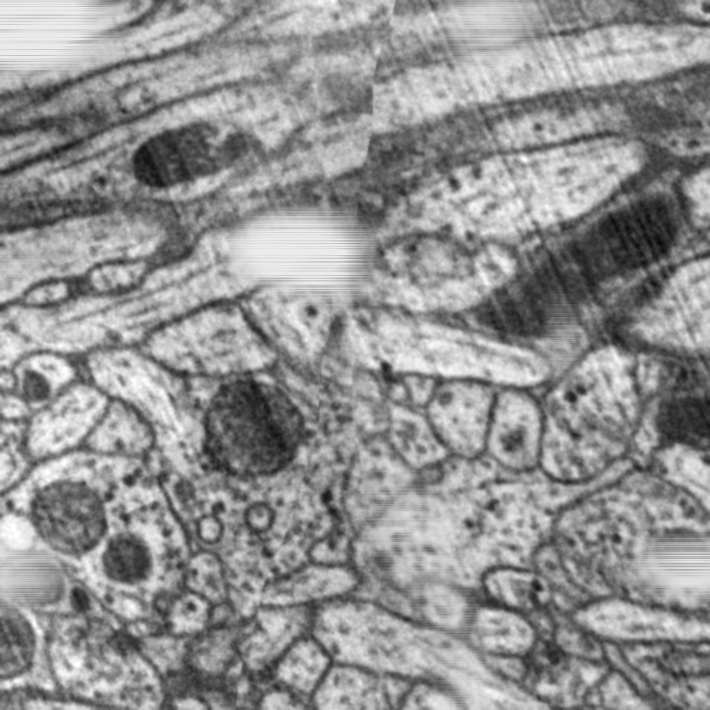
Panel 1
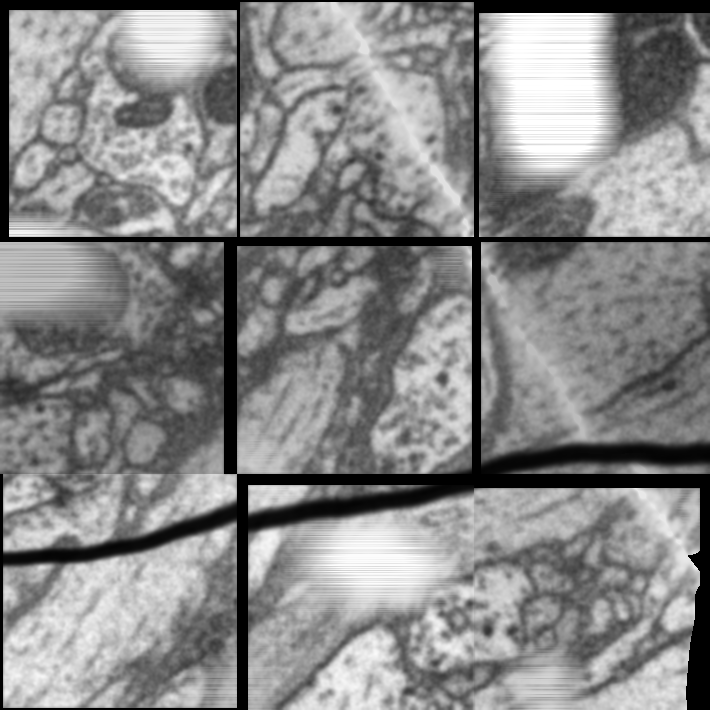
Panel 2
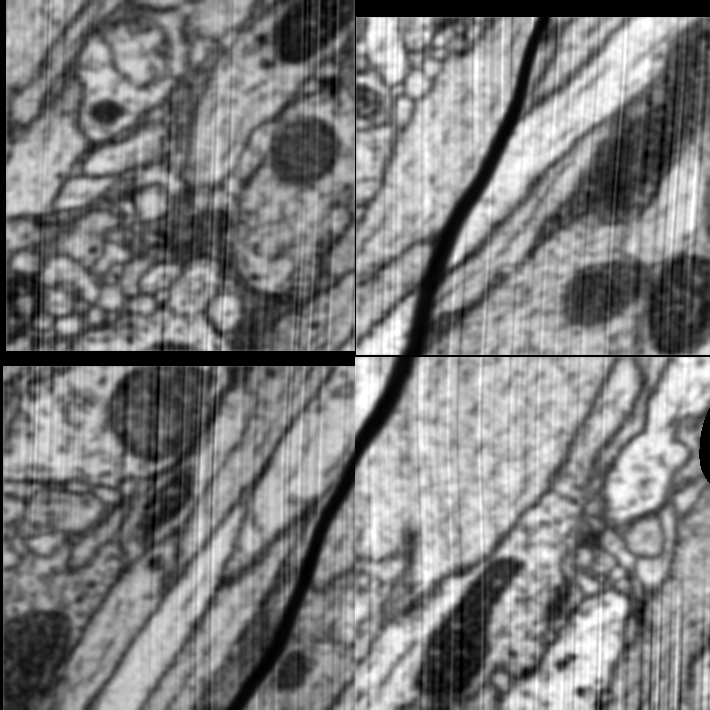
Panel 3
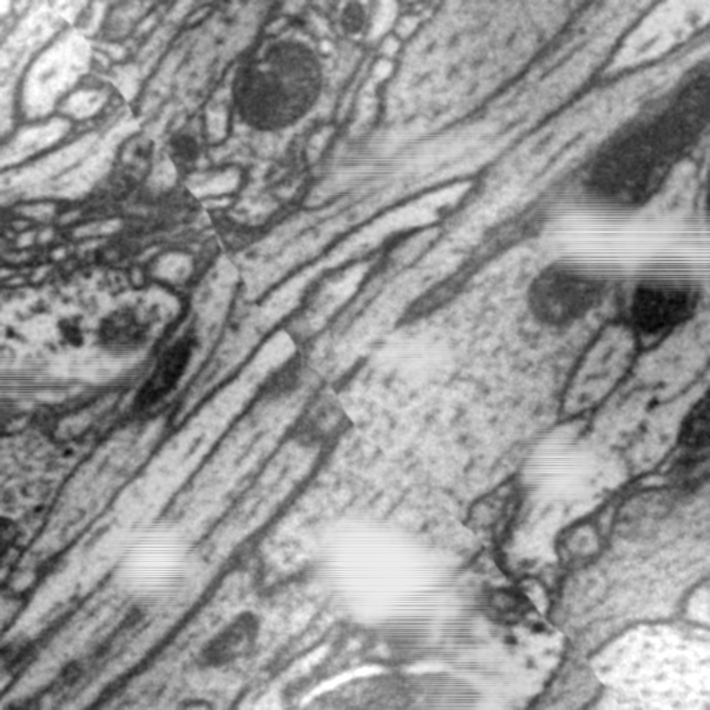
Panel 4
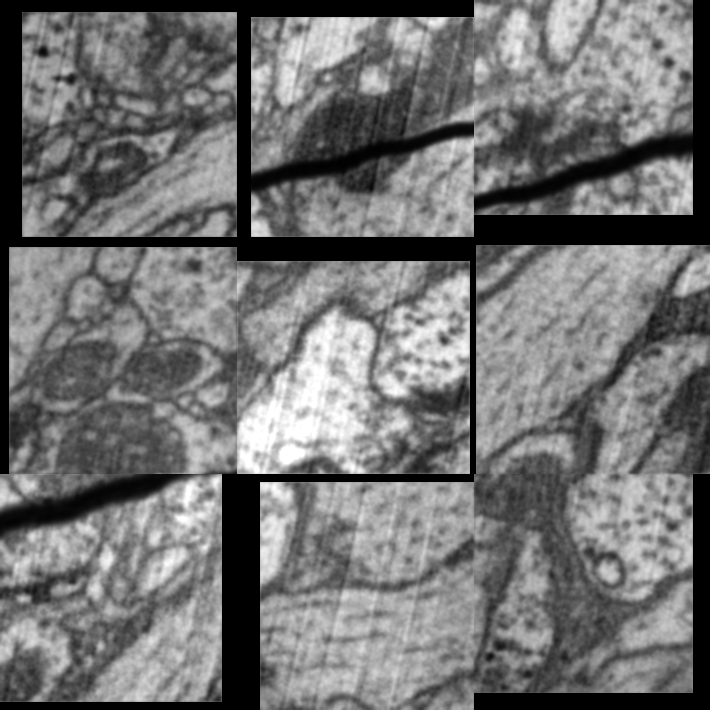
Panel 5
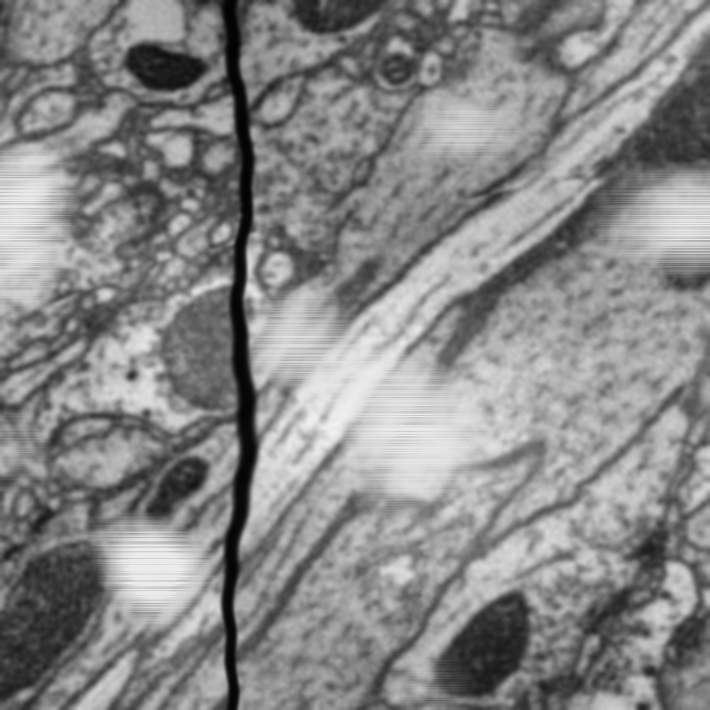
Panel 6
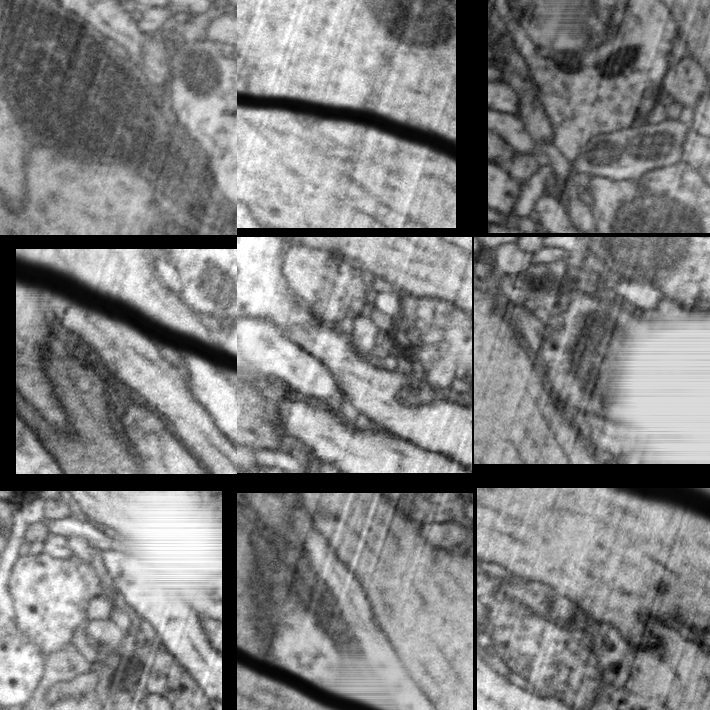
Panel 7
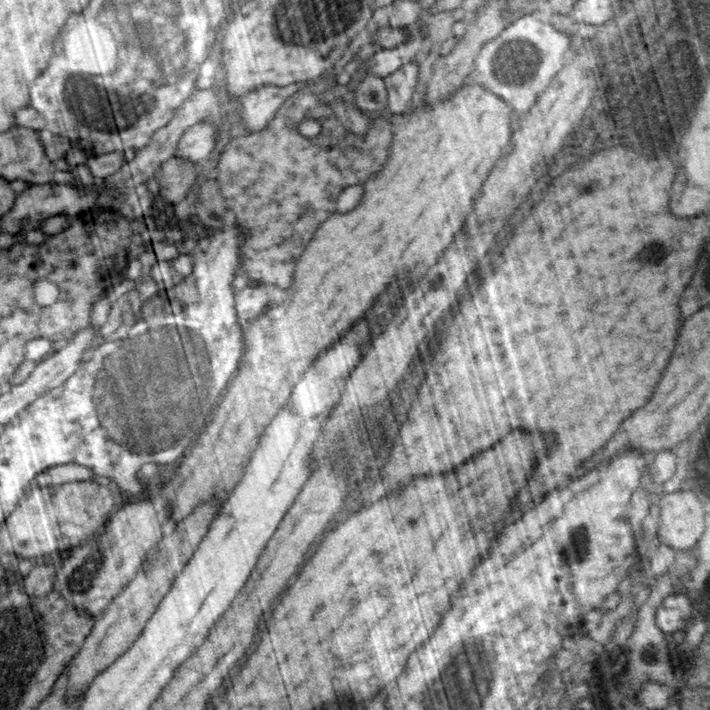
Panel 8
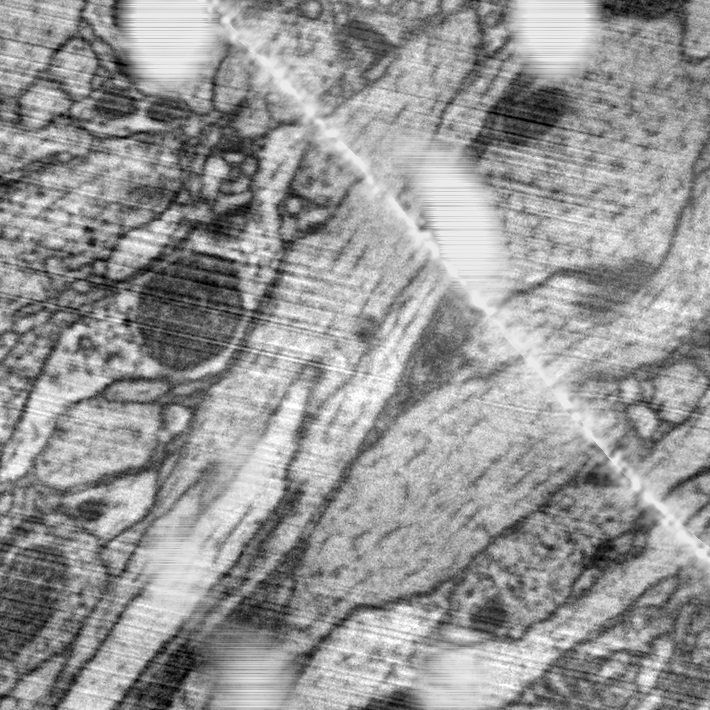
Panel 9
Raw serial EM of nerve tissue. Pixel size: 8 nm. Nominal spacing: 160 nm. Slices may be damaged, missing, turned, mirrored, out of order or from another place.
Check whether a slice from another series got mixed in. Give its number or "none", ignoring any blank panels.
1

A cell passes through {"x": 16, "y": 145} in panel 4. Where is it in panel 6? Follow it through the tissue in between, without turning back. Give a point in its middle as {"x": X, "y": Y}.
{"x": 178, "y": 149}

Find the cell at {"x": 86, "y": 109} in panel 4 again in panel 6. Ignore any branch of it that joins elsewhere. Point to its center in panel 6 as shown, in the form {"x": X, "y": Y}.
{"x": 224, "y": 116}

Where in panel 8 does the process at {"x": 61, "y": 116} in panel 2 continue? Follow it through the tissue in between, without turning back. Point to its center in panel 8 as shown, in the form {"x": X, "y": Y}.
{"x": 17, "y": 155}

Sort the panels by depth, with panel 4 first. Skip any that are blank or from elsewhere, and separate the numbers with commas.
4, 3, 6, 8, 9, 7, 2, 5

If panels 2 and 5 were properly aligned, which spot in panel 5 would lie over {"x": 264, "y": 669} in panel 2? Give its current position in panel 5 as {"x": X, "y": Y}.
{"x": 244, "y": 366}

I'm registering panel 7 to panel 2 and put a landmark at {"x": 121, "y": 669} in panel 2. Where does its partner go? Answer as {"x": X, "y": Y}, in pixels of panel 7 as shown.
{"x": 187, "y": 379}

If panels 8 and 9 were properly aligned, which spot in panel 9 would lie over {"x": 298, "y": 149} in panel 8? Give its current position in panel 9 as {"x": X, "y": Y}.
{"x": 299, "y": 33}

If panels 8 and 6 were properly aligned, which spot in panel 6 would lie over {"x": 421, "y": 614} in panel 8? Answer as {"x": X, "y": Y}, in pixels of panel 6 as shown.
{"x": 439, "y": 586}

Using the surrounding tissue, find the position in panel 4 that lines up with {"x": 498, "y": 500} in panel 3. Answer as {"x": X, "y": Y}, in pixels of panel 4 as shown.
{"x": 454, "y": 472}

